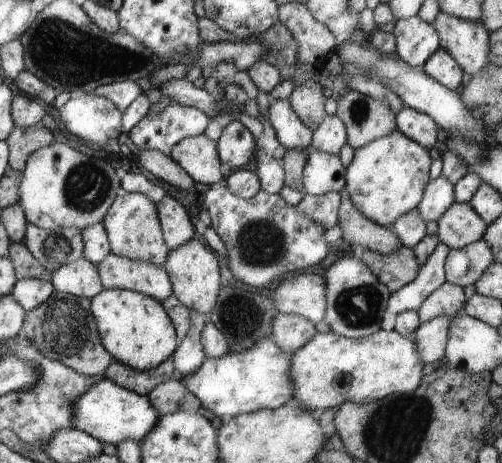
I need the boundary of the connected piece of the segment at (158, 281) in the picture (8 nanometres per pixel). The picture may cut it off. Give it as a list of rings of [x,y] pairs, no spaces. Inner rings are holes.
[[[109,253],[98,265],[107,289],[127,289],[164,301],[174,294],[169,273],[161,265]]]

